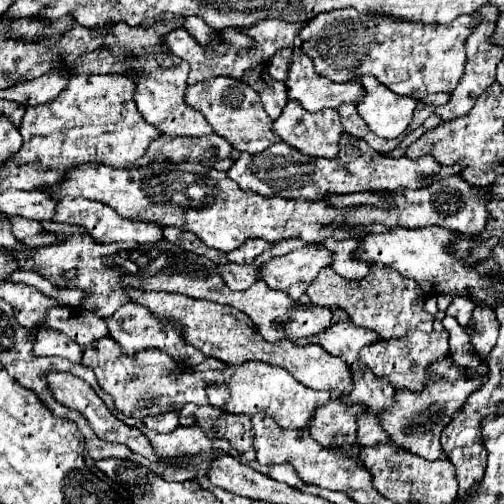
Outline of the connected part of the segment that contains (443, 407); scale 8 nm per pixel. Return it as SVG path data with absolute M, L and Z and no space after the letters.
M447 355L431 365L431 381L427 383L427 387L421 393L409 393L409 391L395 393L395 405L379 415L381 425L393 443L397 443L399 447L403 447L423 459L433 461L433 459L441 457L441 453L443 453L441 443L439 443L443 427L447 427L447 423L451 423L451 417L463 407L469 393L475 391L477 387L481 387L481 383L483 383L481 377L473 369L459 367Z

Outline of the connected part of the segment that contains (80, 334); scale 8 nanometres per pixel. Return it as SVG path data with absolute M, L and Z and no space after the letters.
M51 307L43 327L69 335L79 347L89 347L107 335L105 319L91 315L91 311L83 311L83 307Z

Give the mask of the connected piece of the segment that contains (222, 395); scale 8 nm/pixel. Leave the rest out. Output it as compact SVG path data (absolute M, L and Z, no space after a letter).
M215 385L215 387L207 387L207 399L213 407L223 409L223 403L229 399L229 391L225 385Z

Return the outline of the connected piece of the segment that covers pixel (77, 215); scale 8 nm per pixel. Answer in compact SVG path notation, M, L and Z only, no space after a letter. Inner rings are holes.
M63 197L57 205L57 211L53 215L53 221L59 223L71 223L71 225L83 225L87 227L87 233L91 233L91 237L97 243L113 243L113 241L137 241L137 243L161 243L163 237L163 227L159 223L143 223L143 221L133 221L133 219L119 219L119 215L115 215L115 211L111 211L111 207L107 207L105 203L97 203L97 201L87 201L83 197L71 199L71 197Z

